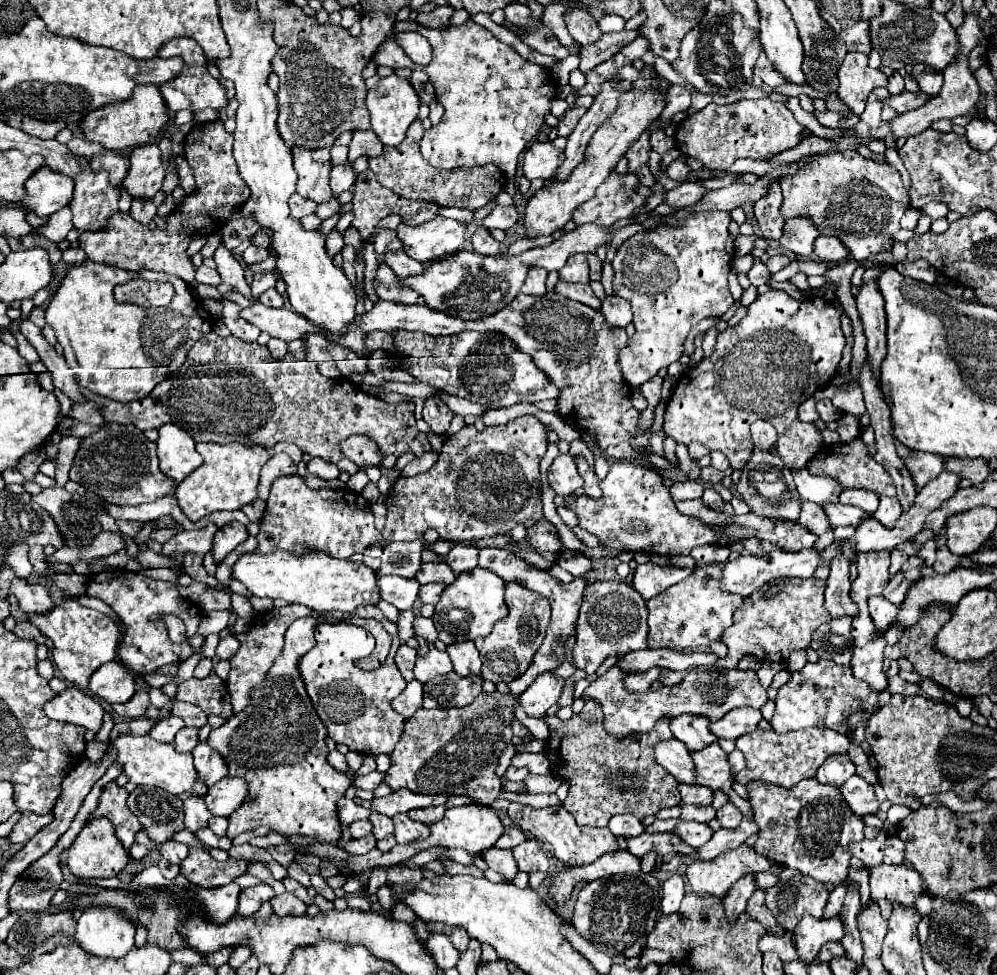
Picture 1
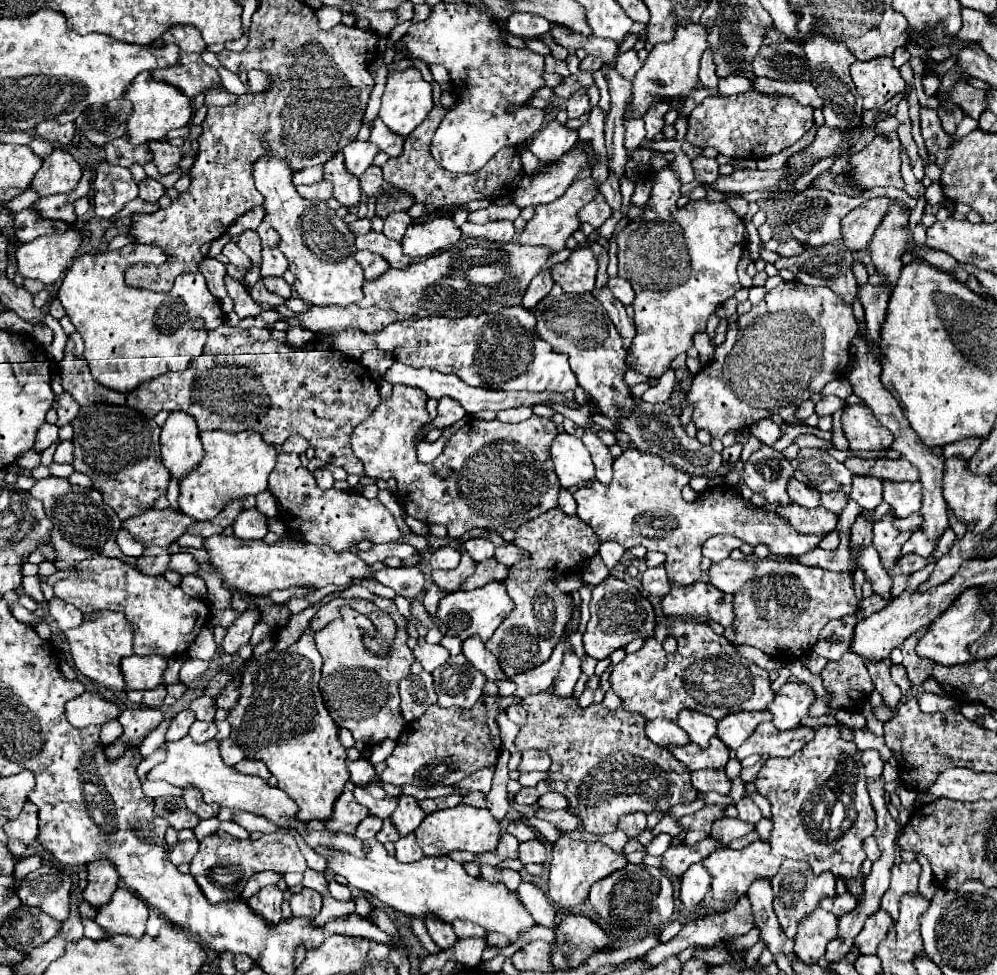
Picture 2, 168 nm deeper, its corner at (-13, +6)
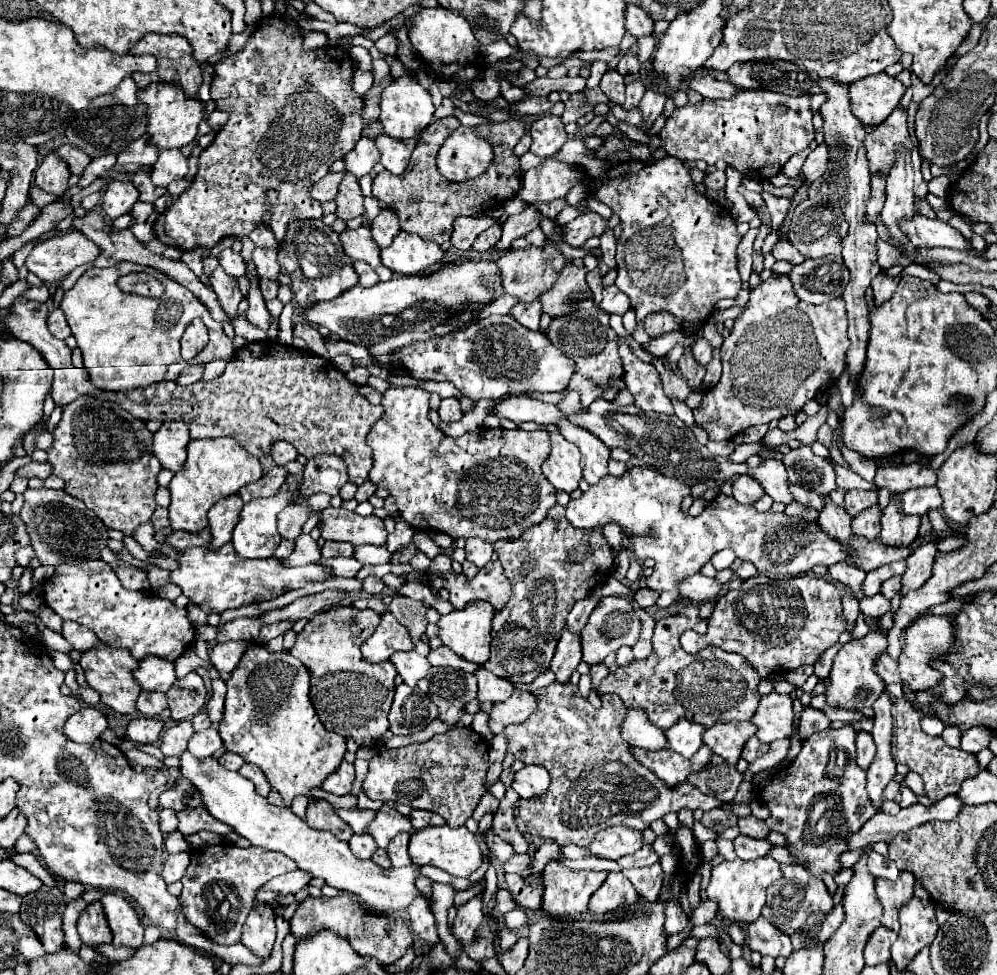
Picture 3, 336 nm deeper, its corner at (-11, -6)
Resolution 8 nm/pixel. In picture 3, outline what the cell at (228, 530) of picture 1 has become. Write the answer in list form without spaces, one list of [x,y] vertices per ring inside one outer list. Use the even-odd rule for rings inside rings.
[[[287,474],[287,482],[285,486],[275,494],[275,496],[269,496],[269,498],[261,498],[261,500],[251,500],[243,506],[243,512],[241,512],[241,520],[239,524],[235,526],[233,530],[233,546],[237,550],[237,554],[241,558],[271,558],[275,548],[279,546],[281,542],[281,534],[277,530],[277,514],[291,504],[293,496],[299,492],[303,480],[301,476],[295,476],[295,474]]]

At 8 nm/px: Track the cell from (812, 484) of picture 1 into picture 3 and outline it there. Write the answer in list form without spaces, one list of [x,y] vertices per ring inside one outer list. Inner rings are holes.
[[[799,446],[783,454],[783,464],[787,468],[789,482],[795,486],[801,486],[819,496],[825,496],[837,488],[831,464],[815,456],[809,446]]]

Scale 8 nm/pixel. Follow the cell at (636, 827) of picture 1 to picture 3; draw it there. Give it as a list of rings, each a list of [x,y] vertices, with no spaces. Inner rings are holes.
[[[609,826],[597,832],[595,840],[589,846],[591,856],[619,860],[621,856],[635,854],[643,846],[641,832],[629,826]]]

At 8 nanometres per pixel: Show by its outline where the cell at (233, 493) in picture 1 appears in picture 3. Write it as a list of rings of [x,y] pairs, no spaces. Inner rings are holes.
[[[205,438],[205,440],[191,440],[187,444],[187,460],[169,482],[169,520],[173,530],[185,532],[201,532],[207,526],[207,512],[209,508],[225,496],[237,494],[241,486],[255,482],[263,476],[261,462],[255,456],[249,456],[233,438]]]

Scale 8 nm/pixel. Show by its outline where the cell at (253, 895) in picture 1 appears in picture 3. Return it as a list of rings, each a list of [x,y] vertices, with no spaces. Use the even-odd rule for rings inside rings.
[[[257,904],[245,922],[241,944],[245,944],[255,956],[267,958],[275,942],[275,914],[267,904]]]

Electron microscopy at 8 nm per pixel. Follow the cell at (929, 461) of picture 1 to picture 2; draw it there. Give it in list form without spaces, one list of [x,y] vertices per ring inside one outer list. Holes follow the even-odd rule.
[[[965,438],[961,442],[953,442],[953,444],[943,446],[941,452],[943,452],[945,460],[947,458],[963,458],[963,460],[967,458],[969,460],[975,454],[975,450],[979,448],[979,444],[981,444],[979,438]]]

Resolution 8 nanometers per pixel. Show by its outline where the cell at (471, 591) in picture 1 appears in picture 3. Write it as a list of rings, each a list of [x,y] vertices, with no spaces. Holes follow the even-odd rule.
[[[477,600],[465,610],[453,610],[441,616],[437,622],[437,636],[443,646],[451,648],[457,656],[483,666],[489,660],[493,614],[493,606]]]

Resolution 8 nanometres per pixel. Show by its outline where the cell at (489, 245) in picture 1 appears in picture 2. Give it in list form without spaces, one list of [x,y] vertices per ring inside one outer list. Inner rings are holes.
[[[497,220],[497,222],[489,222],[489,224],[483,224],[483,226],[477,226],[477,224],[471,224],[471,222],[465,222],[461,226],[461,230],[467,234],[467,236],[475,236],[475,238],[487,238],[491,242],[511,242],[513,236],[515,236],[515,228],[513,228],[513,222],[509,220]]]

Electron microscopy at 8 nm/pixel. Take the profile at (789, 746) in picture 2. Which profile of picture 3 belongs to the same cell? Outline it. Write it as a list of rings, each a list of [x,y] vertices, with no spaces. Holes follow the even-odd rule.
[[[751,736],[751,738],[745,742],[745,748],[743,748],[741,756],[743,756],[747,762],[753,762],[755,758],[765,756],[765,754],[767,754],[767,750],[769,750],[769,746],[767,746],[767,744],[763,744],[763,742],[759,742],[755,736]]]

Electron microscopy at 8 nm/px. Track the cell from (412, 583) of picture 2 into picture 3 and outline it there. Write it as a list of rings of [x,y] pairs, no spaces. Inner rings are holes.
[[[367,576],[367,578],[363,580],[363,590],[365,590],[367,594],[371,594],[371,596],[379,596],[379,594],[385,592],[385,584],[383,584],[383,580],[377,578],[377,576]]]

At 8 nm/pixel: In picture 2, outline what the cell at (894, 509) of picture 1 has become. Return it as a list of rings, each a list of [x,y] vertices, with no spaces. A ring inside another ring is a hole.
[[[883,482],[883,498],[891,504],[895,516],[905,518],[921,508],[921,484],[907,484],[907,482]]]

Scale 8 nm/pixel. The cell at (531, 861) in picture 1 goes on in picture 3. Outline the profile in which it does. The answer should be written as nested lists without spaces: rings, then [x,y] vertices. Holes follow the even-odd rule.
[[[515,854],[503,864],[505,872],[515,872],[515,874],[525,874],[529,870],[529,866],[531,866],[529,854]]]

